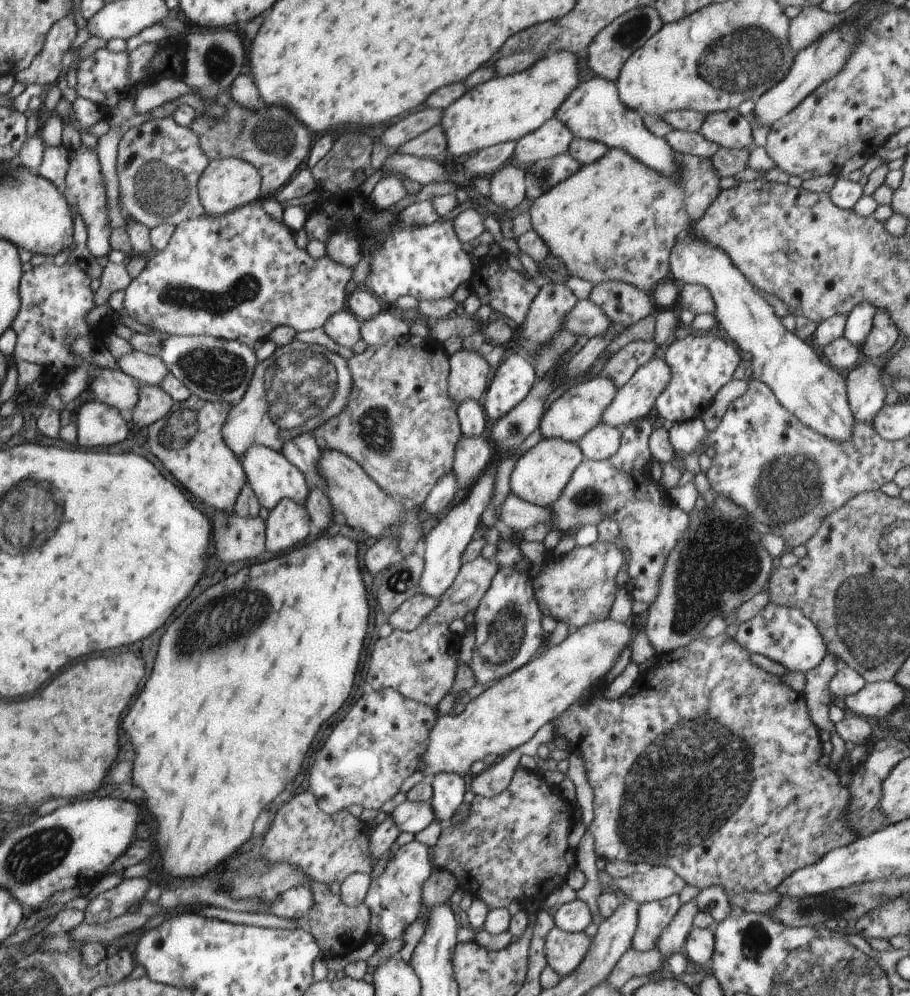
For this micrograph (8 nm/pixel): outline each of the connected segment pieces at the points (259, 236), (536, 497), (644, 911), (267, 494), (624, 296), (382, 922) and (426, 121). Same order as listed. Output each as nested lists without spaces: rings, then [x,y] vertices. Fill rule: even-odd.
[[[250,203],[244,207],[236,208],[236,211],[226,212],[224,215],[212,215],[211,217],[199,216],[194,220],[187,220],[186,223],[175,226],[175,234],[171,237],[171,242],[162,251],[153,252],[148,256],[148,262],[142,272],[133,278],[126,290],[124,290],[124,301],[122,311],[140,324],[169,336],[213,336],[224,340],[238,341],[253,348],[258,340],[268,340],[270,332],[278,326],[290,326],[296,332],[314,330],[320,326],[325,326],[326,320],[344,309],[346,300],[346,285],[352,278],[354,268],[336,264],[328,254],[321,258],[310,256],[306,250],[300,249],[296,245],[295,233],[292,228],[288,228],[284,222],[278,222],[272,218],[260,204]]]
[[[542,437],[534,448],[527,450],[516,462],[509,484],[512,494],[536,506],[550,506],[560,498],[562,490],[568,486],[572,473],[578,468],[583,457],[577,443],[566,442],[562,438]]]
[[[678,895],[639,905],[638,922],[632,947],[638,954],[643,954],[656,948],[656,942],[658,942],[660,934],[668,928],[682,905]]]
[[[256,445],[248,448],[247,452],[244,452],[242,460],[244,472],[248,475],[248,482],[250,482],[258,502],[266,510],[272,510],[284,498],[293,499],[302,505],[305,504],[310,490],[308,480],[304,473],[300,472],[300,469],[296,468],[293,464],[290,464],[281,452],[266,446]]]
[[[616,280],[596,284],[588,300],[604,310],[610,322],[628,327],[648,314],[655,314],[658,309],[651,293],[642,292],[628,282]]]
[[[417,840],[402,845],[388,860],[384,872],[371,878],[364,904],[371,914],[369,936],[374,940],[379,939],[378,943],[384,939],[402,938],[406,927],[421,919],[424,909],[422,886],[433,872],[428,848]],[[376,934],[379,936],[376,937]]]
[[[426,107],[424,110],[408,114],[408,116],[404,116],[399,122],[384,130],[379,142],[380,144],[384,144],[384,146],[388,146],[388,148],[396,150],[402,144],[406,144],[406,142],[410,142],[416,136],[424,134],[426,130],[440,125],[442,112],[444,112],[444,109]]]

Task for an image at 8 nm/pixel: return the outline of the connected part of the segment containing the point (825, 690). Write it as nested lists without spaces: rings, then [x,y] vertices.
[[[827,652],[818,668],[804,673],[806,688],[802,693],[806,698],[810,718],[820,731],[827,730],[829,733],[835,732],[835,724],[830,721],[828,710],[833,699],[829,686],[830,681],[838,672],[837,660],[836,654]]]

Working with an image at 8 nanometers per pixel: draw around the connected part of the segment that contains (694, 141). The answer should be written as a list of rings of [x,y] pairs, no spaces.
[[[672,129],[666,134],[665,139],[676,154],[690,154],[700,158],[709,158],[720,150],[719,144],[710,142],[705,136],[702,136],[701,132]]]

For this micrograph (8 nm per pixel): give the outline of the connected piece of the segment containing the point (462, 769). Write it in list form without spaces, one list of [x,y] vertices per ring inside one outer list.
[[[610,617],[577,628],[557,646],[540,652],[522,668],[498,679],[480,696],[467,700],[461,714],[438,715],[418,769],[427,781],[440,772],[471,777],[470,766],[476,760],[484,761],[490,754],[504,757],[526,744],[544,724],[566,712],[586,688],[598,684],[633,638],[631,624],[614,622]]]

